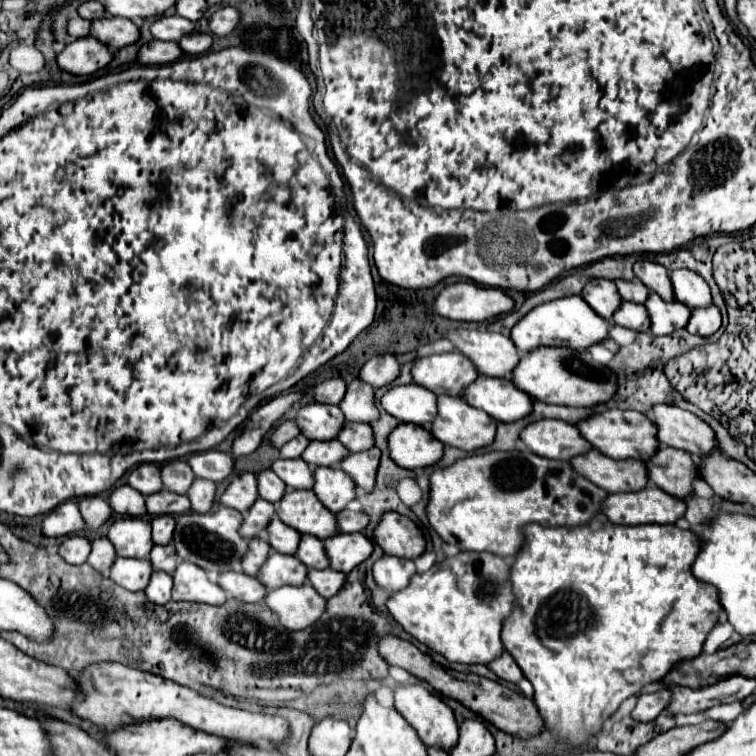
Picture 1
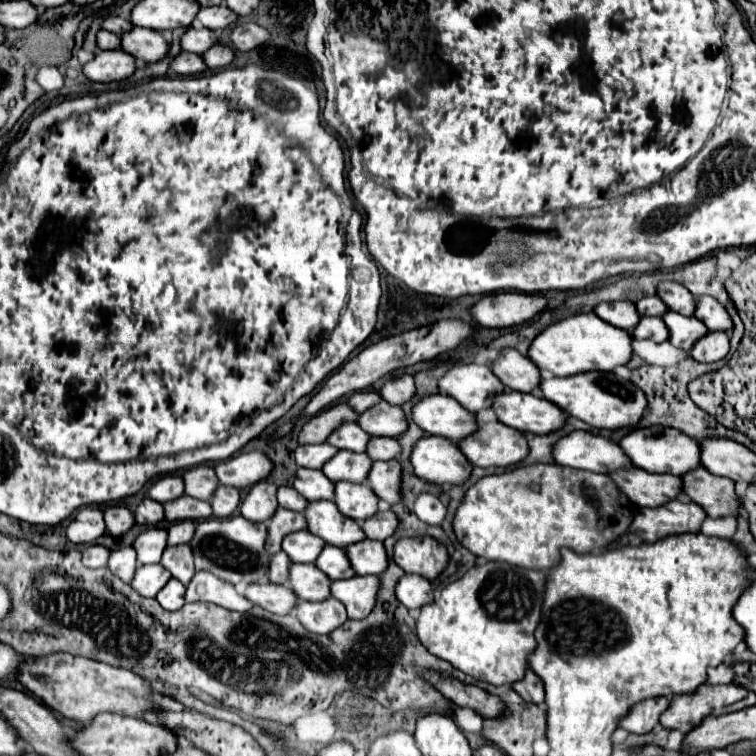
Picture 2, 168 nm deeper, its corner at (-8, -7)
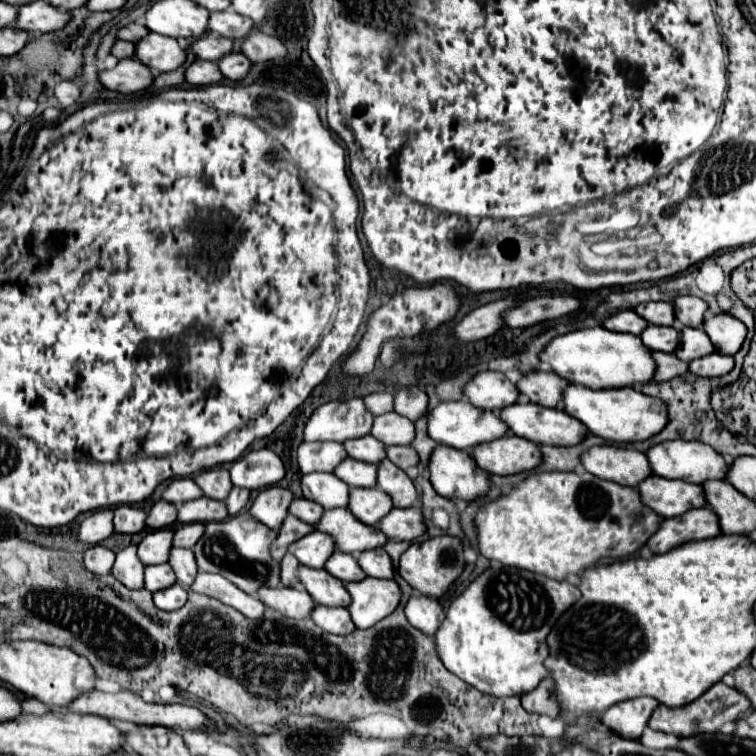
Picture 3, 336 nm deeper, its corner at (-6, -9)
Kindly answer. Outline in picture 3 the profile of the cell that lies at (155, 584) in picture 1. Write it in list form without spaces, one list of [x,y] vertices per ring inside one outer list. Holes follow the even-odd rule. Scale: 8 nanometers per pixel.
[[[174,583],[172,587],[160,589],[154,593],[154,605],[162,611],[176,611],[186,603],[186,589],[180,583]]]

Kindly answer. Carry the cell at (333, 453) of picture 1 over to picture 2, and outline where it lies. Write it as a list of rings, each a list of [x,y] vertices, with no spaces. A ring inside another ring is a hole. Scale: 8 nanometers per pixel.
[[[338,451],[324,467],[324,475],[336,481],[350,481],[350,483],[364,483],[368,471],[372,469],[372,459],[366,453],[352,453],[352,451]]]

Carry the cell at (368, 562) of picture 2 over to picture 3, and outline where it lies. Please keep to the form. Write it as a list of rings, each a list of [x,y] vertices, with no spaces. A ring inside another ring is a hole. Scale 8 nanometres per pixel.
[[[376,547],[376,549],[370,549],[370,551],[362,551],[358,555],[358,563],[360,563],[362,571],[368,577],[390,579],[394,575],[394,565],[390,567],[390,557],[382,547]]]

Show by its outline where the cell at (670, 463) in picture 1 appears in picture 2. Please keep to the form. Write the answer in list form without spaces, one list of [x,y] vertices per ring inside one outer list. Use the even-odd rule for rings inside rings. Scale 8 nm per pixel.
[[[698,467],[684,479],[684,493],[698,503],[708,517],[738,517],[740,497],[736,495],[734,483],[728,477],[716,477],[708,469]]]

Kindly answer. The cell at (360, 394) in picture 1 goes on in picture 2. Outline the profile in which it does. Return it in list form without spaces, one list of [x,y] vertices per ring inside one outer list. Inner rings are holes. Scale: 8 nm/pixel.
[[[380,401],[376,407],[362,413],[358,423],[372,437],[394,437],[398,439],[408,429],[408,419],[400,407]]]

